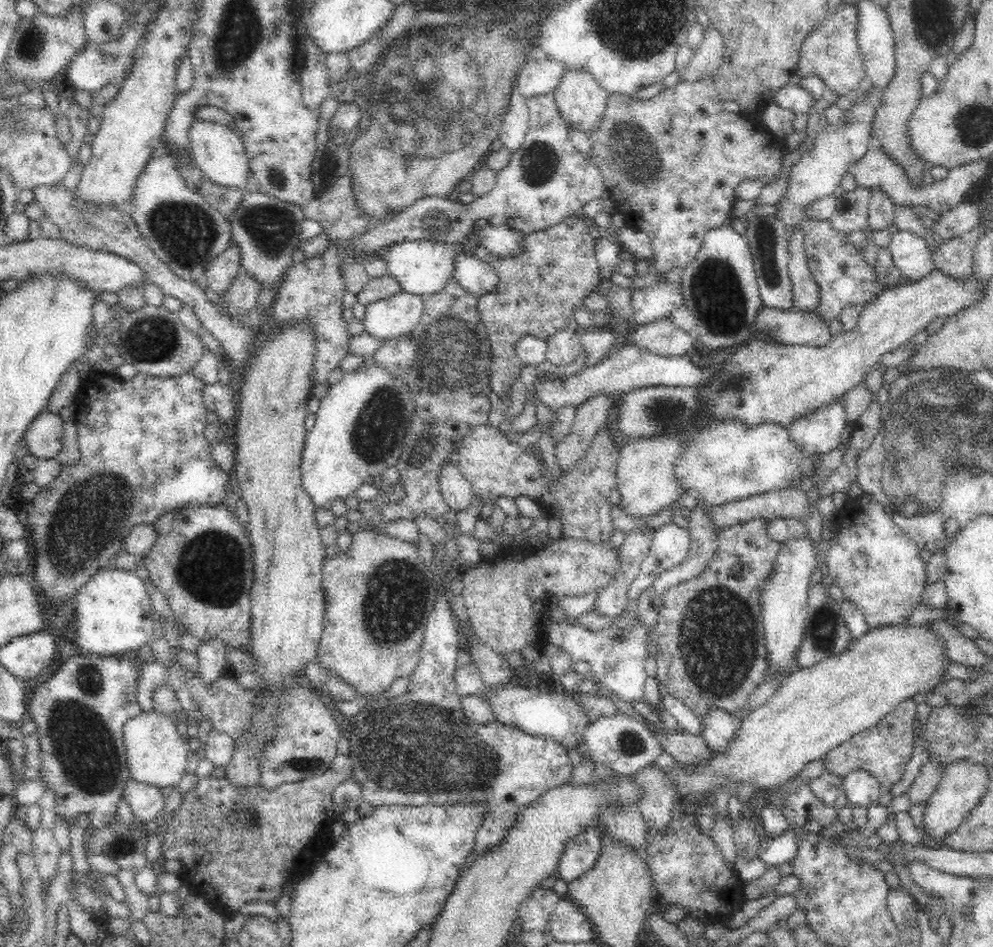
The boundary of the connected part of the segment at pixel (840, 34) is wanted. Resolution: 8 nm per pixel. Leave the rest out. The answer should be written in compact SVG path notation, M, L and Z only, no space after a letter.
M844 6L831 13L828 8L826 20L804 40L795 73L796 80L816 75L822 77L827 88L840 95L850 96L865 77L858 42L858 7Z

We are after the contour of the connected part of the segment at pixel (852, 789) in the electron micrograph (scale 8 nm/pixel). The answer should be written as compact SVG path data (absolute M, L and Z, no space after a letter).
M854 769L842 777L842 782L850 806L879 806L881 786L873 774L864 769Z

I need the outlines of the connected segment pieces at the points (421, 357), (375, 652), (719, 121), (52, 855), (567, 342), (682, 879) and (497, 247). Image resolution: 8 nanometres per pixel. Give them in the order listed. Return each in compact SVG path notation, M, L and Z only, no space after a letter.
M455 278L436 294L424 294L422 297L426 301L426 308L420 323L407 335L385 341L384 346L371 357L378 369L402 381L414 395L414 412L406 427L403 454L397 463L399 482L402 483L406 496L380 508L380 518L386 522L397 518L412 519L415 515L423 514L433 518L449 510L439 489L440 472L456 455L464 436L474 430L474 427L484 425L492 410L489 399L493 394L490 380L494 361L493 347L486 326L478 314L478 297L466 292Z
M357 531L345 555L328 557L322 569L325 616L316 661L321 668L354 685L360 696L377 697L394 680L409 678L421 660L427 619L435 602L432 571L420 557L419 546L376 531Z
M712 78L700 80L700 82L686 82L682 80L680 84L676 84L674 88L665 88L658 96L650 100L637 101L628 97L607 93L605 107L599 116L599 121L594 127L594 130L588 132L588 141L590 141L589 159L593 165L600 171L603 182L605 183L606 191L610 194L613 202L613 212L617 212L623 218L624 229L632 229L636 232L643 231L649 238L650 246L653 252L652 260L650 261L659 273L668 273L676 267L686 268L688 264L696 260L698 252L702 250L704 242L706 242L706 234L710 230L729 226L730 212L734 208L734 201L738 199L736 190L738 186L748 180L748 178L758 178L758 176L766 176L766 182L772 182L780 171L782 166L782 144L778 138L774 138L760 121L751 121L743 117L741 114L731 113L722 107L723 99L715 89L715 84Z
M44 828L33 831L32 845L37 873L44 884L44 882L50 881L50 878L53 877L57 870L57 864L62 856L62 849L56 843L52 830Z
M568 329L554 334L546 341L546 361L554 367L568 367L583 354L580 336Z
M679 800L670 812L669 825L664 832L646 827L646 848L643 858L652 876L652 885L655 903L659 906L679 906L682 908L684 919L695 920L699 926L710 928L714 924L725 921L732 913L737 912L743 902L743 887L740 874L734 869L733 864L726 860L713 837L705 834L695 821L694 814Z
M502 225L474 229L480 238L479 244L497 258L518 258L526 250L525 234L518 229Z

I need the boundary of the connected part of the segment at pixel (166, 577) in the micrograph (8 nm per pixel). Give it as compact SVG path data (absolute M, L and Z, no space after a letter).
M225 504L176 511L171 529L158 536L143 565L152 586L168 600L190 634L202 641L220 635L232 647L249 644L253 549L236 515Z

